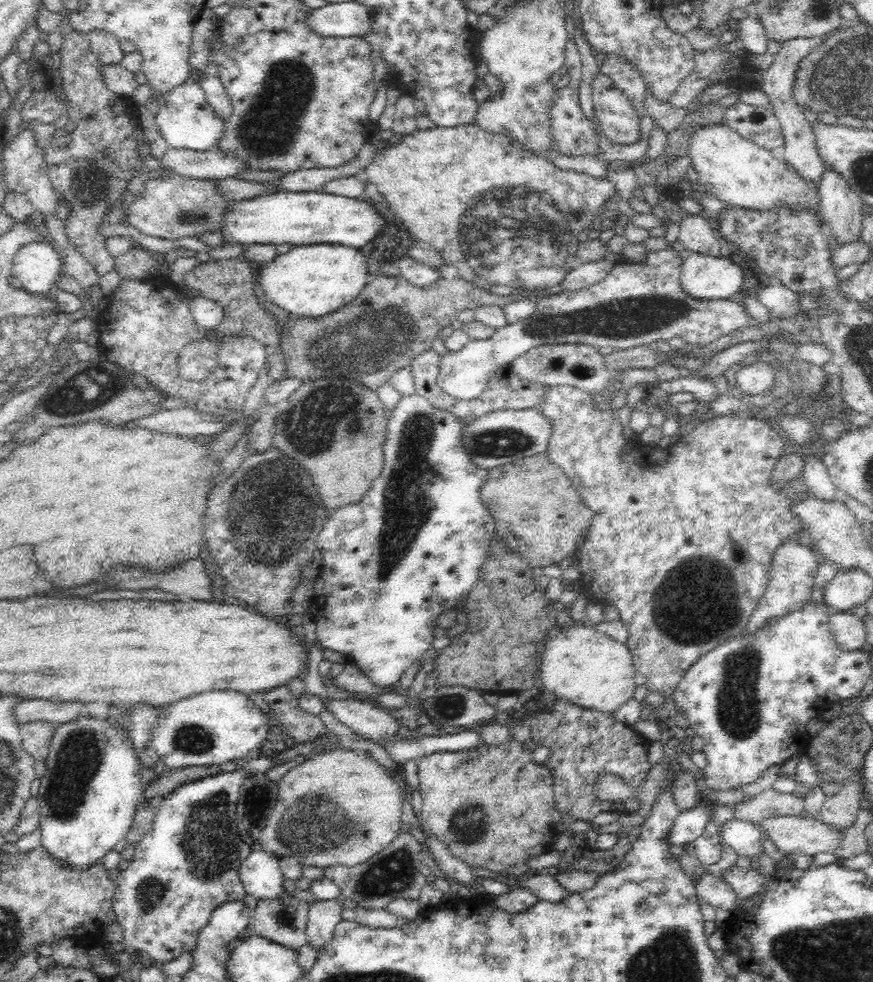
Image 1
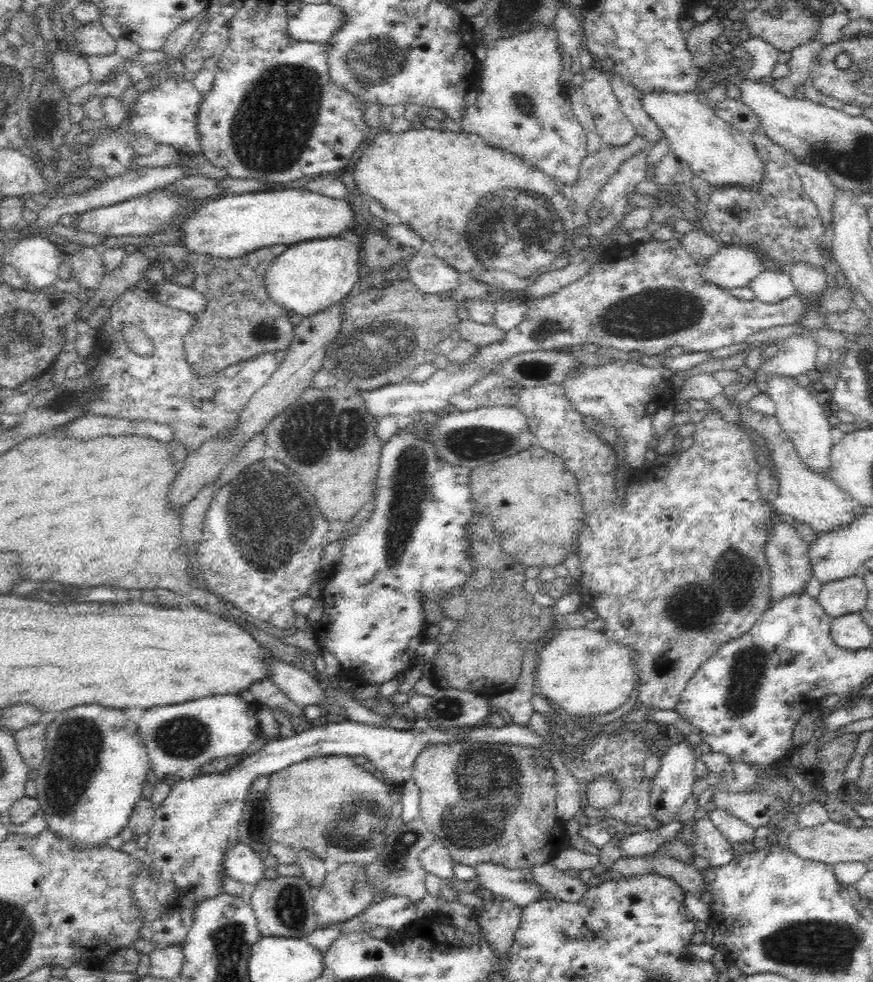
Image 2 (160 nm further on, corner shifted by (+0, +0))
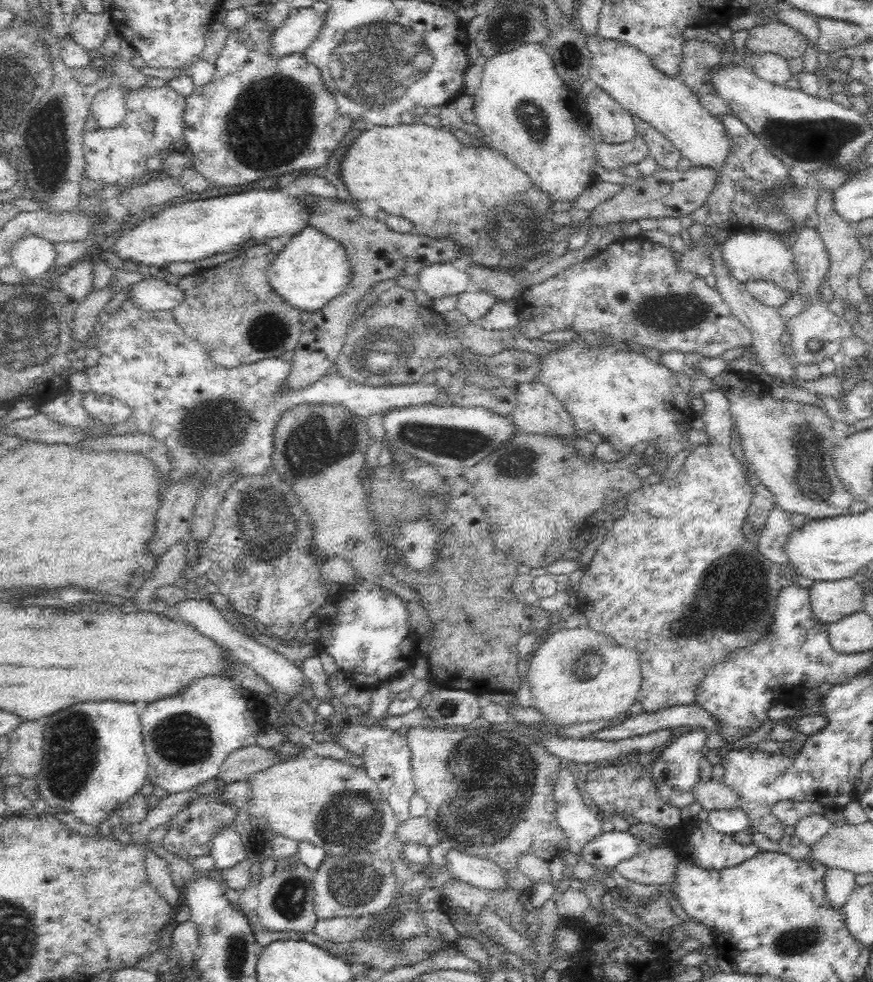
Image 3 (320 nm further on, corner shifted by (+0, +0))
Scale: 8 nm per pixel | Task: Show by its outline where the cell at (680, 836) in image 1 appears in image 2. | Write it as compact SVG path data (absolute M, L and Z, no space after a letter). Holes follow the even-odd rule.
M676 820L654 830L636 832L630 836L620 837L616 849L621 858L634 858L659 851L660 846L668 841L675 841L676 834L682 832L682 824Z

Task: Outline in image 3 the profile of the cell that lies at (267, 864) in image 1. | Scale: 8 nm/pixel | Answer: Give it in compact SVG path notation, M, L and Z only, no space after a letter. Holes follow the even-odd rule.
M232 822L224 828L212 832L210 853L214 857L215 867L220 870L232 868L234 864L246 858L246 851L239 838L239 832Z

